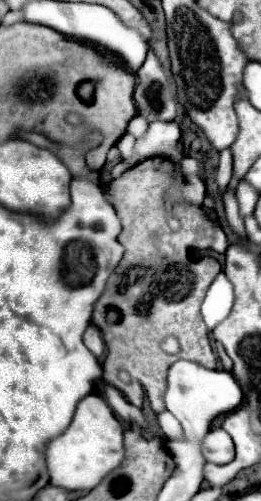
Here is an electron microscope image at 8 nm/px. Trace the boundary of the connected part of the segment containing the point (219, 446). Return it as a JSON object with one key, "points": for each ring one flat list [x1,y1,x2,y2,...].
{"points":[[220,427,206,435,204,439,204,455,208,461,224,465,234,459,234,443,232,437]]}

